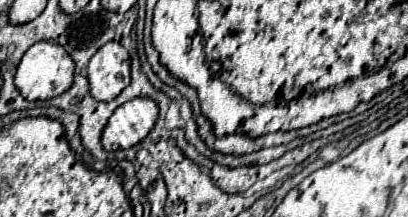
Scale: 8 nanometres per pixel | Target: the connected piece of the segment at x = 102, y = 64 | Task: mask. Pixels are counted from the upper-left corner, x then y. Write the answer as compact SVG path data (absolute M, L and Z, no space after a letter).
M117 41L105 43L87 65L87 81L97 101L113 101L129 79L129 53Z

